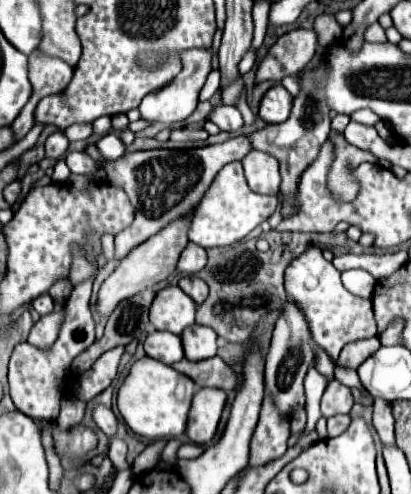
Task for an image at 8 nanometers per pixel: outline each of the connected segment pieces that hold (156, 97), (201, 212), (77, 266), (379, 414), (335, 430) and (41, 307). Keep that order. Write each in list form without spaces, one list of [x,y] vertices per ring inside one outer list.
[[[183,50],[179,54],[179,58],[183,62],[183,70],[179,72],[179,76],[169,86],[163,86],[161,90],[157,90],[153,94],[147,94],[143,98],[143,102],[139,104],[141,118],[151,122],[151,124],[155,124],[155,122],[175,124],[175,122],[187,120],[197,108],[199,90],[203,88],[203,84],[207,80],[207,74],[211,72],[211,56],[213,56],[211,50]]]
[[[229,162],[217,172],[215,180],[211,182],[203,200],[199,202],[187,236],[193,244],[199,244],[205,250],[217,246],[231,246],[243,240],[263,220],[267,220],[277,210],[277,206],[279,206],[277,196],[263,196],[249,188],[241,162]]]
[[[71,246],[71,252],[73,252],[73,264],[71,264],[71,274],[69,274],[69,280],[71,280],[71,284],[75,286],[75,284],[79,284],[79,282],[83,282],[83,280],[87,280],[89,276],[93,276],[95,274],[95,270],[93,270],[93,266],[85,260],[85,256],[81,254],[81,250],[79,250],[79,246]]]
[[[374,398],[372,423],[377,428],[377,434],[385,446],[395,446],[395,419],[391,411],[391,404],[382,398]]]
[[[339,414],[339,416],[331,416],[331,418],[327,418],[327,432],[329,432],[329,438],[339,436],[347,426],[349,426],[349,416]]]
[[[41,294],[41,296],[37,296],[37,298],[31,302],[31,306],[33,306],[41,316],[47,316],[47,314],[53,312],[53,298],[51,298],[49,294]]]

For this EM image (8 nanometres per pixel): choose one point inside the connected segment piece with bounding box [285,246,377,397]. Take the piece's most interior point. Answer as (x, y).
(335, 316)

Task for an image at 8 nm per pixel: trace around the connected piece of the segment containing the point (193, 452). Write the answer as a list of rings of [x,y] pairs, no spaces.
[[[181,444],[179,446],[179,450],[177,450],[177,458],[195,458],[195,456],[199,456],[203,452],[203,448],[201,446],[197,446],[197,444]]]

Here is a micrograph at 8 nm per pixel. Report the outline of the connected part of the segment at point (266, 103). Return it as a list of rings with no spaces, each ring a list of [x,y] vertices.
[[[273,86],[261,100],[259,116],[267,124],[281,124],[289,118],[293,108],[293,96],[283,86]]]

